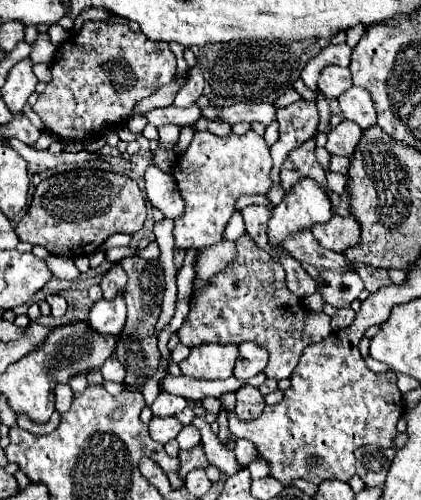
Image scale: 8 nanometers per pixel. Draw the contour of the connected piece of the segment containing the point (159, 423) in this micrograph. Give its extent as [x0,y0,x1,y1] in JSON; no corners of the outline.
[148,417,182,443]

